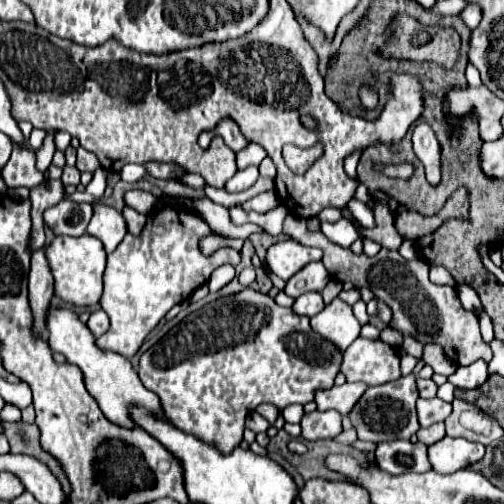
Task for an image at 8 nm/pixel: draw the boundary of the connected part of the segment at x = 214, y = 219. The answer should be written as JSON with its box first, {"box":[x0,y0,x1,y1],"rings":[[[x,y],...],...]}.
{"box":[193,196,265,240],"rings":[[[201,196],[201,198],[195,198],[193,200],[193,206],[195,206],[195,212],[207,220],[207,224],[211,226],[213,232],[217,234],[223,234],[223,236],[233,236],[233,238],[243,238],[247,240],[251,234],[255,232],[265,232],[261,226],[257,224],[243,224],[243,226],[235,226],[231,224],[229,220],[229,214],[225,212],[223,206],[211,202],[207,196]]]}

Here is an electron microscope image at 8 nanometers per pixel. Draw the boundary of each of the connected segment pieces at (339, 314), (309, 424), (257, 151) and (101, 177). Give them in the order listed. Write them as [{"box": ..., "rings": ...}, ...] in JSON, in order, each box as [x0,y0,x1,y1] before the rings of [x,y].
[{"box":[311,298,361,350],"rings":[[[339,298],[325,306],[323,312],[311,318],[311,328],[321,334],[325,340],[333,342],[337,350],[347,350],[351,342],[359,336],[361,324],[351,312],[351,306]]]},{"box":[301,410,341,440],"rings":[[[335,410],[327,412],[311,412],[303,414],[301,418],[301,436],[305,440],[323,440],[323,438],[333,438],[341,432],[341,414]]]},{"box":[237,142,267,168],"rings":[[[249,142],[243,150],[237,152],[237,168],[247,168],[247,166],[251,166],[251,164],[259,166],[265,156],[267,156],[267,152],[265,152],[263,146]]]},{"box":[64,168,107,202],"rings":[[[97,168],[95,172],[93,172],[93,178],[91,178],[91,182],[85,186],[85,192],[73,192],[72,194],[68,194],[66,191],[64,192],[64,198],[68,198],[70,200],[81,200],[81,202],[95,202],[95,200],[99,200],[101,196],[103,196],[103,192],[105,192],[105,176],[107,176],[107,172],[105,172],[105,168]]]}]

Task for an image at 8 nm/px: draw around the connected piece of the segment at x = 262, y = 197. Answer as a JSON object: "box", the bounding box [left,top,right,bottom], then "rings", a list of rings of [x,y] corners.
{"box":[243,190,279,212],"rings":[[[269,190],[269,192],[265,192],[265,194],[257,194],[257,196],[253,196],[251,200],[247,200],[245,204],[243,204],[243,208],[249,212],[249,210],[253,210],[253,212],[269,212],[269,210],[273,210],[275,206],[279,204],[279,198],[277,198],[277,192],[275,190]]]}

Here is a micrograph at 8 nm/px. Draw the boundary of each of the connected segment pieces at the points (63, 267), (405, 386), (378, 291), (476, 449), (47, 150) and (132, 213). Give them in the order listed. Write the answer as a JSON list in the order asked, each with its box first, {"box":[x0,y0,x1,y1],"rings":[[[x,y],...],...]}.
[{"box":[45,234,105,306],"rings":[[[83,234],[79,238],[55,236],[55,240],[45,246],[47,262],[55,276],[55,294],[73,306],[97,306],[103,296],[103,270],[105,270],[105,248],[99,238]]]},{"box":[349,374,419,444],"rings":[[[413,374],[401,376],[395,382],[367,388],[365,394],[359,398],[357,406],[353,406],[353,410],[349,412],[349,420],[357,432],[357,438],[367,440],[367,442],[375,442],[375,444],[387,442],[387,440],[397,440],[397,438],[409,440],[419,430],[417,412],[415,412],[417,398],[419,398],[419,394],[417,394]]]},{"box":[283,201,491,366],"rings":[[[375,201],[374,218],[376,226],[373,230],[363,230],[363,234],[375,242],[379,242],[383,248],[377,256],[369,258],[365,254],[357,256],[351,252],[351,248],[343,248],[327,240],[321,232],[310,232],[304,226],[306,219],[291,212],[286,216],[283,223],[283,233],[306,246],[317,246],[323,250],[323,266],[327,268],[329,276],[339,282],[353,282],[355,288],[367,286],[375,298],[383,300],[393,310],[391,326],[395,326],[401,334],[411,334],[419,342],[435,342],[443,346],[445,354],[459,362],[459,366],[473,364],[475,360],[491,360],[491,348],[483,342],[479,332],[479,318],[473,312],[463,310],[457,290],[453,294],[451,286],[437,286],[429,280],[429,266],[427,262],[415,258],[405,260],[399,252],[399,246],[403,244],[403,238],[397,234],[397,228],[393,226],[393,214],[387,202]]]},{"box":[427,438,485,474],"rings":[[[449,438],[431,444],[427,448],[429,462],[435,472],[453,474],[461,468],[469,468],[471,464],[479,462],[485,454],[485,446],[477,442],[469,442],[465,438]]]},{"box":[35,132,55,172],"rings":[[[49,132],[49,136],[47,136],[47,138],[45,138],[45,142],[43,142],[43,146],[35,152],[35,156],[37,156],[37,170],[39,170],[39,172],[45,172],[45,170],[47,170],[47,166],[51,164],[53,152],[55,152],[53,132]]]},{"box":[121,206,145,234],"rings":[[[125,206],[125,208],[121,210],[121,214],[123,214],[125,222],[127,222],[129,232],[131,232],[131,234],[139,234],[139,232],[141,232],[141,228],[143,228],[143,224],[145,224],[145,216],[143,216],[143,214],[139,214],[137,210],[129,208],[129,206]]]}]

